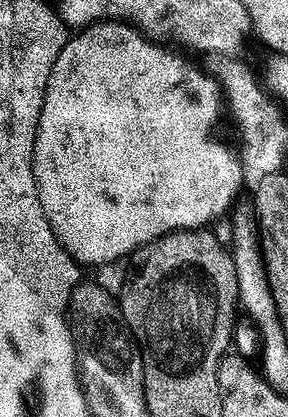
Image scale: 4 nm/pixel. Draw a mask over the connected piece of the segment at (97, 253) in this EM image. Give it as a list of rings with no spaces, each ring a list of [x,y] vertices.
[[[100,20],[98,24],[89,24],[76,31],[68,39],[61,54],[57,54],[57,62],[53,62],[33,142],[33,178],[37,182],[37,194],[41,198],[41,210],[45,210],[49,226],[53,226],[53,234],[57,234],[61,246],[80,266],[98,266],[105,262],[123,260],[134,254],[142,244],[151,244],[171,232],[206,229],[214,220],[219,220],[227,211],[232,211],[231,203],[238,198],[239,191],[243,188],[245,167],[242,159],[237,155],[236,149],[234,152],[229,145],[222,144],[215,137],[219,111],[222,108],[224,111],[225,108],[225,97],[219,81],[210,71],[203,69],[202,72],[189,57],[182,56],[171,48],[174,47],[144,36],[139,29],[132,28],[129,24],[117,20]]]

